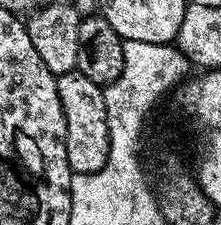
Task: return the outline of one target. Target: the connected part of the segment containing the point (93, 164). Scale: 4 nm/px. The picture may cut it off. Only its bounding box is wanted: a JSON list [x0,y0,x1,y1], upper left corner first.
[56,71,110,174]

